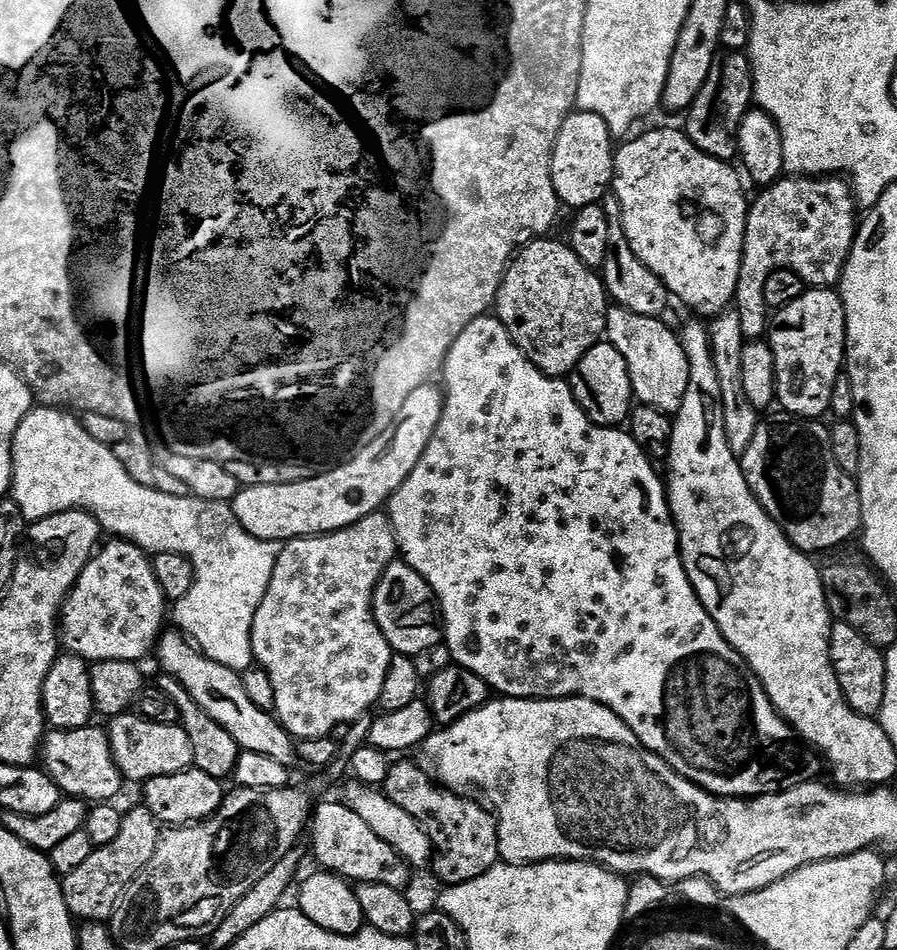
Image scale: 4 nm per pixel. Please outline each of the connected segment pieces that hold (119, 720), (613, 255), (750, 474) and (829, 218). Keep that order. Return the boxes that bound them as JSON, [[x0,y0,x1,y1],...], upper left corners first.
[[106,710,194,786],[602,194,670,318],[742,414,860,554],[734,176,858,341]]

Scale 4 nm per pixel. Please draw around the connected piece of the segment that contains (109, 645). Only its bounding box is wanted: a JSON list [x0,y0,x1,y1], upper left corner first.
[58,539,170,661]

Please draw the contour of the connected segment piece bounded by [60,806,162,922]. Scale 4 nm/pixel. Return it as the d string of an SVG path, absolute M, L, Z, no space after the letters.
M143 806L127 809L124 812L122 830L118 830L114 842L101 848L93 848L90 858L78 866L78 870L70 870L62 878L60 889L66 898L66 906L70 914L80 922L108 922L112 919L112 911L118 898L134 882L134 878L154 858L154 850L162 835L160 821Z

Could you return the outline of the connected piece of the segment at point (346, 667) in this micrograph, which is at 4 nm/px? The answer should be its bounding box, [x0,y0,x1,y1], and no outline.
[252,511,398,741]

